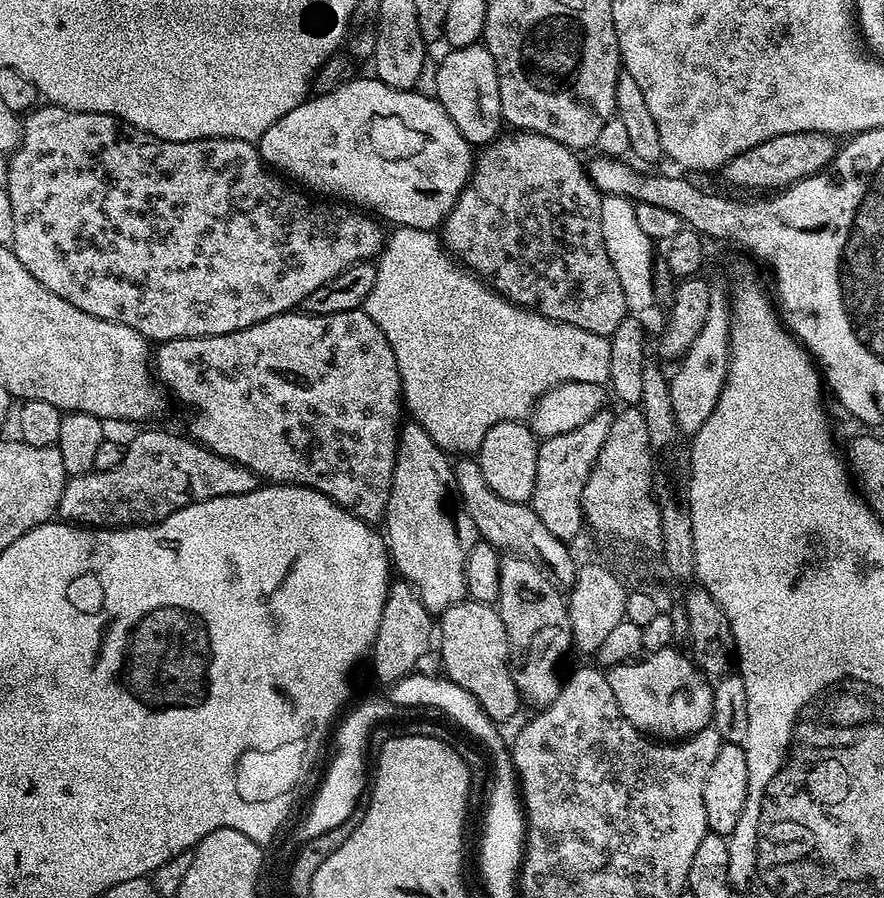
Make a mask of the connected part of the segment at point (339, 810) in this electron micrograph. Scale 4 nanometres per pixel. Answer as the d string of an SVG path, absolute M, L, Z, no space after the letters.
M388 698L382 700L368 700L358 705L335 729L334 750L328 770L320 784L314 798L312 808L309 810L302 824L294 830L294 838L298 844L309 841L338 830L353 812L363 790L365 793L366 776L364 774L364 758L366 744L372 728L398 714L398 708Z

